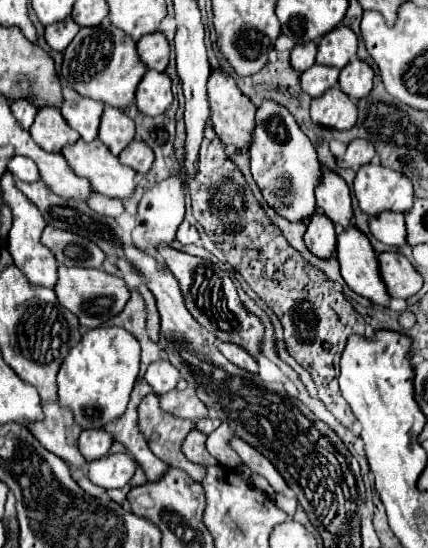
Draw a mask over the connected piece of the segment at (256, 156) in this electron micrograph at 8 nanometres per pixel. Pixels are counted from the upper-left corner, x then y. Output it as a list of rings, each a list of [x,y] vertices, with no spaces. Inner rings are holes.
[[[261,100],[257,106],[257,114],[255,114],[255,130],[253,130],[253,142],[249,146],[249,156],[251,156],[251,172],[255,182],[259,184],[265,202],[275,208],[281,216],[285,216],[287,220],[303,220],[309,218],[317,212],[315,206],[315,186],[319,182],[319,158],[317,152],[311,144],[311,140],[301,132],[301,128],[297,126],[293,114],[289,114],[289,110],[285,110],[285,106],[281,106],[275,100]]]

